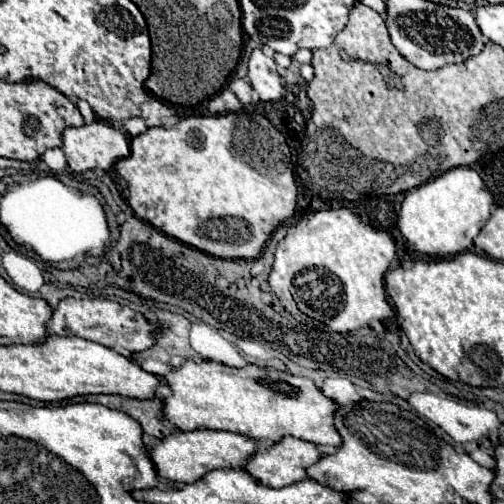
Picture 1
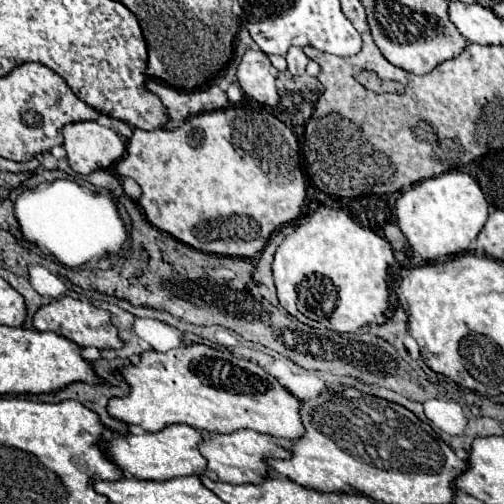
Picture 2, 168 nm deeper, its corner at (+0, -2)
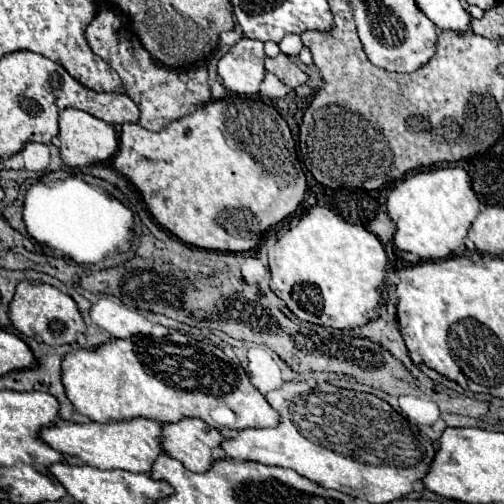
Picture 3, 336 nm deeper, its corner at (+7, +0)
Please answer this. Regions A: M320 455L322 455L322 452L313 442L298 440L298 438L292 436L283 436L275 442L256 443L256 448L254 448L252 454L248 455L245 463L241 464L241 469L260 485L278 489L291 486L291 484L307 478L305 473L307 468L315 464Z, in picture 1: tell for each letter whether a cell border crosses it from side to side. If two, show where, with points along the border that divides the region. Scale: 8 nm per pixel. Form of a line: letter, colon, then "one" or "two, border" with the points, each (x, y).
A: one

